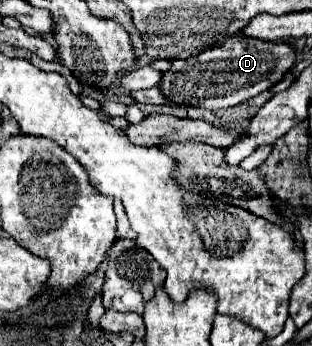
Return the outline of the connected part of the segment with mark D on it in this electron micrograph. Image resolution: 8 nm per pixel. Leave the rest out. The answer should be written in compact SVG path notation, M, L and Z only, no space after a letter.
M228 37L222 45L206 49L204 53L190 59L172 61L172 69L164 73L160 91L168 97L170 103L186 105L186 107L204 107L204 109L226 109L240 105L258 93L276 85L296 63L296 47L288 41L260 41L252 37Z

